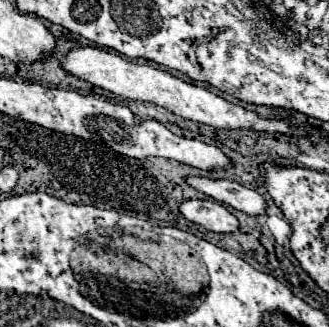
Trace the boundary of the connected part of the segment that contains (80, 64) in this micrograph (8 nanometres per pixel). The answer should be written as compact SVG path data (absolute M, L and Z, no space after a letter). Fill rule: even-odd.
M79 47L79 49L71 49L63 59L61 59L61 69L67 71L69 75L83 79L95 87L101 87L105 91L111 91L115 95L127 97L127 99L137 99L137 101L149 101L149 103L157 103L159 107L165 107L167 111L171 111L173 115L197 121L197 123L205 123L205 125L213 125L217 129L255 129L255 131L275 131L275 133L289 133L289 135L297 135L303 131L303 127L291 127L285 121L271 121L271 119L261 119L259 115L245 111L239 105L233 105L221 97L217 97L215 93L207 91L205 87L199 85L191 85L185 83L179 77L173 77L171 73L163 71L163 69L155 69L151 65L141 65L141 63L133 63L129 59L123 59L107 49L101 47Z

